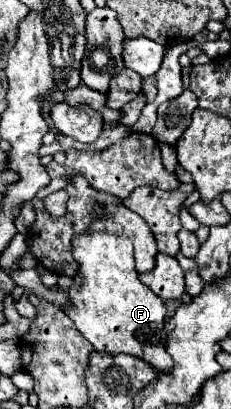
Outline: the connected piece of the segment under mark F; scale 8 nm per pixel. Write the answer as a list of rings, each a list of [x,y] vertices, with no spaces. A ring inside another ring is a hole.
[[[83,233],[75,235],[71,245],[73,259],[79,263],[79,271],[67,289],[69,305],[63,311],[67,311],[67,317],[73,321],[75,329],[97,351],[111,355],[131,353],[151,363],[157,371],[169,373],[173,361],[163,345],[165,303],[139,281],[131,241],[111,233]]]

